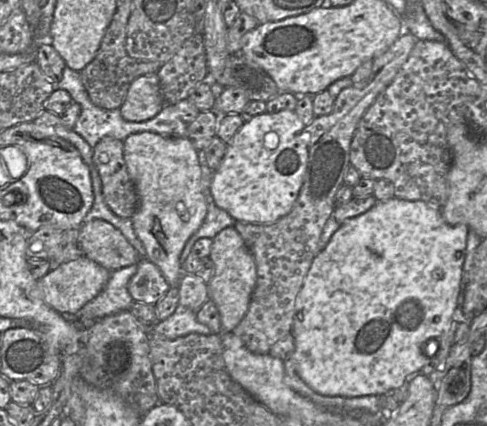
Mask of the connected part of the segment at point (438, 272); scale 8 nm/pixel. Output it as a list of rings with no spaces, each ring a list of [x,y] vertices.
[[[395,197],[386,201],[377,201],[365,213],[341,224],[327,246],[313,259],[296,299],[291,330],[294,339],[292,362],[301,380],[311,390],[323,396],[362,397],[386,395],[400,387],[409,375],[419,372],[427,364],[427,357],[423,353],[424,344],[447,333],[453,318],[459,312],[459,294],[462,289],[468,232],[469,227],[465,224],[452,226],[446,223],[441,208],[424,201],[408,201]]]

